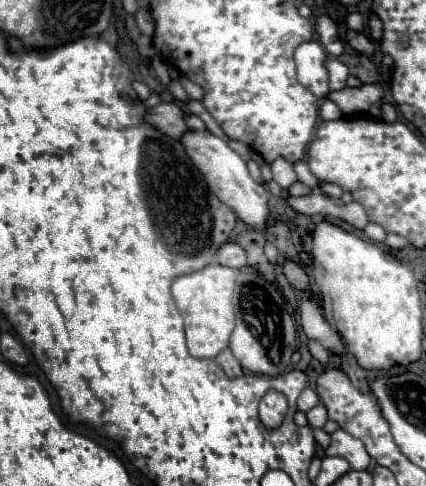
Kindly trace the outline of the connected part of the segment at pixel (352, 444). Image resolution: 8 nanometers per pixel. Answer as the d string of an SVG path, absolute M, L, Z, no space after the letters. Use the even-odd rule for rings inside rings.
M338 429L330 435L330 445L326 449L326 455L344 457L352 469L368 469L370 455L366 453L360 439L348 435L344 429Z

